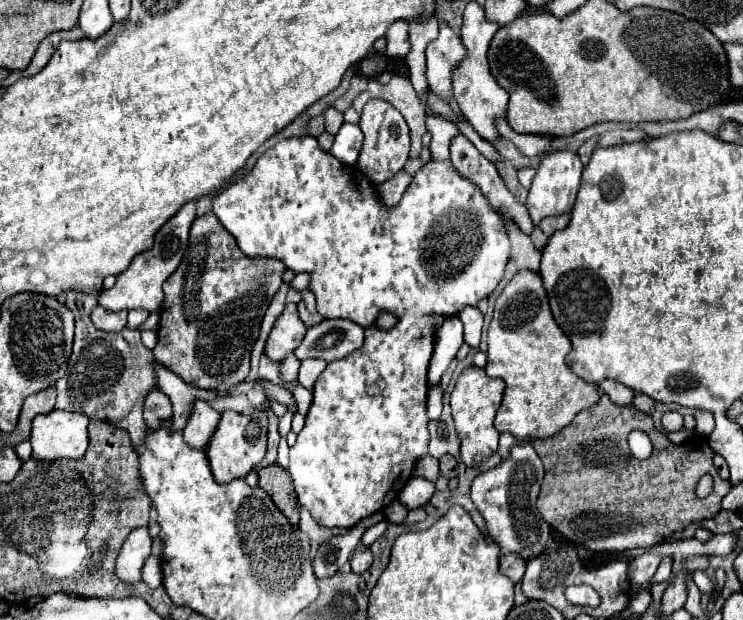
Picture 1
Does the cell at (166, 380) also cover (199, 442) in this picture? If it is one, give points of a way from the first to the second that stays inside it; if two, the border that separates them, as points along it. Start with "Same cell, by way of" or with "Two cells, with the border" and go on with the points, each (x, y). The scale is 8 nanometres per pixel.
Two cells, with the border (182, 431), (186, 427), (186, 424), (188, 423), (190, 417), (190, 408), (193, 407), (193, 403), (196, 400), (200, 399), (211, 403)

